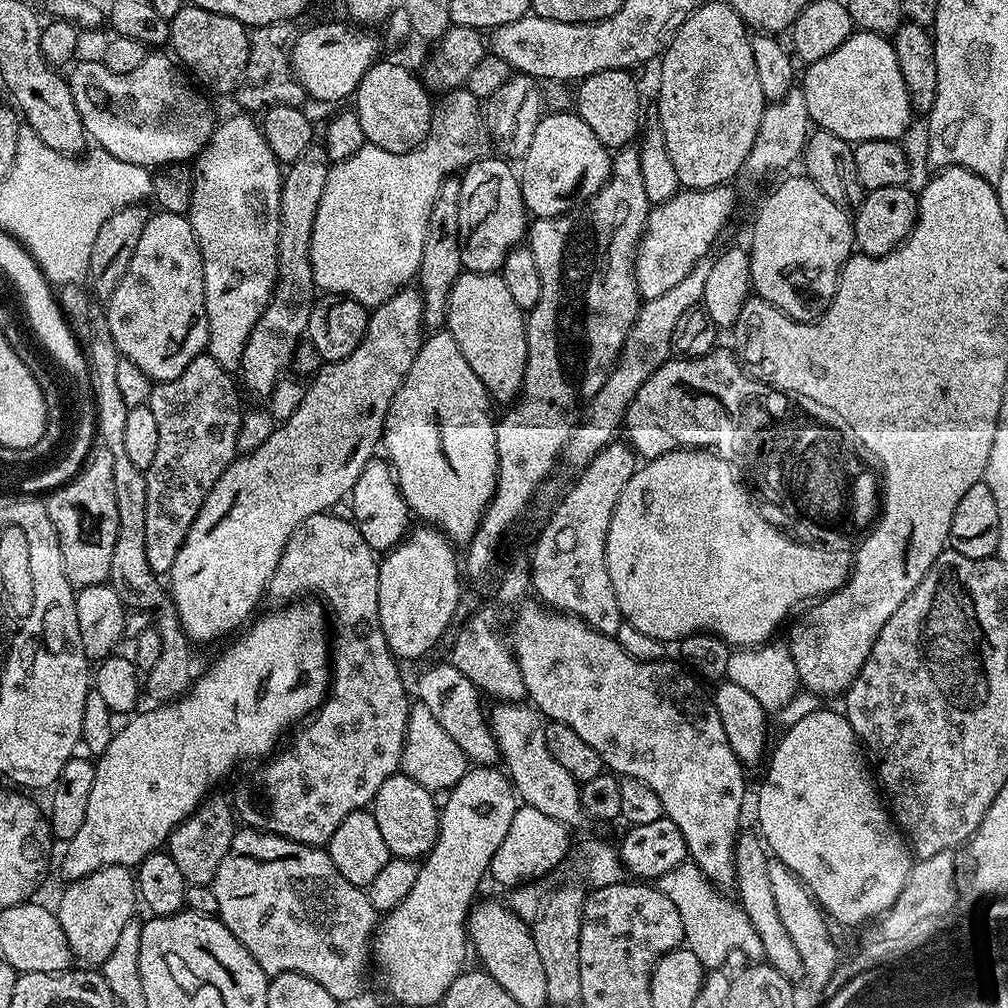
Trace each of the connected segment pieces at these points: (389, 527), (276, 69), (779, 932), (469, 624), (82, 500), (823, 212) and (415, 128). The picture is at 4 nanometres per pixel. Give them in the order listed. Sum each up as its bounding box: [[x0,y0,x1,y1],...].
[[350,458,410,554],[234,20,306,114],[736,834,804,982],[450,611,527,702],[47,443,118,590],[750,174,854,317],[354,59,434,154]]

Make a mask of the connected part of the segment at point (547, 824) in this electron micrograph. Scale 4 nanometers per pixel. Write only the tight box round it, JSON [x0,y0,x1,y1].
[491,807,572,890]

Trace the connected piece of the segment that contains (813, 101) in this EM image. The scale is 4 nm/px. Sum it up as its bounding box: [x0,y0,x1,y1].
[802,31,914,145]

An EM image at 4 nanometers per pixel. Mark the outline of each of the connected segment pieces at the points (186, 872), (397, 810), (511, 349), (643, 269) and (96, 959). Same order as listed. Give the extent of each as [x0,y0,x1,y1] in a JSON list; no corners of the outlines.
[[166,795,238,885],[370,774,440,861],[446,271,527,405],[634,184,736,300],[54,864,138,966]]

